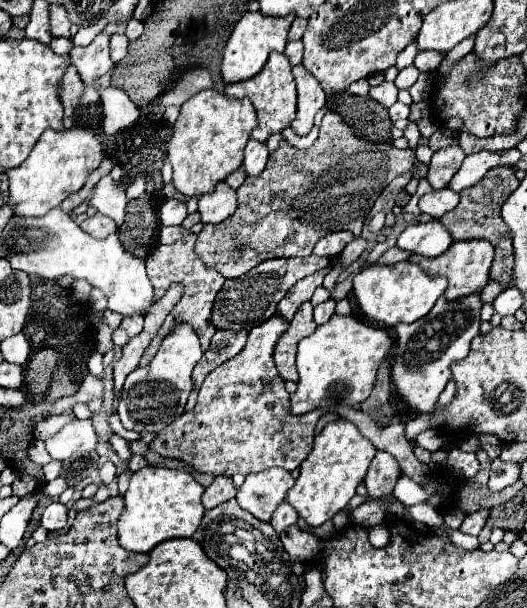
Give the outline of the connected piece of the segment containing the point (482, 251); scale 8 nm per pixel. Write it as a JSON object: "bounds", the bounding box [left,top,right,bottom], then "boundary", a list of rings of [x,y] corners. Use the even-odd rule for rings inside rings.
{"bounds":[410,240,494,300],"boundary":[[[462,240],[462,242],[456,242],[454,246],[450,246],[442,256],[424,258],[424,256],[412,254],[410,262],[420,264],[424,268],[424,272],[430,276],[446,276],[450,282],[446,288],[446,298],[454,300],[460,296],[468,296],[488,284],[488,280],[490,280],[488,272],[492,266],[492,258],[494,258],[494,246],[488,240]]]}

